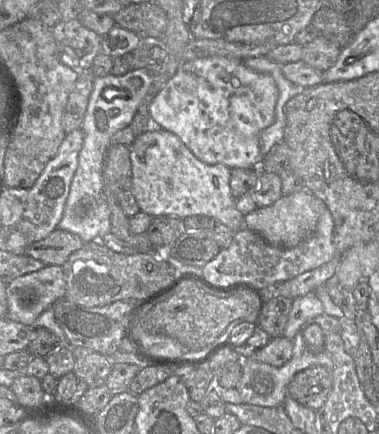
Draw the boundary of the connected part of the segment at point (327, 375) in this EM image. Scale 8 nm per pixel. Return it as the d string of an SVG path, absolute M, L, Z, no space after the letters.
M322 365L297 372L287 386L287 396L313 409L322 410L333 387L331 370Z

